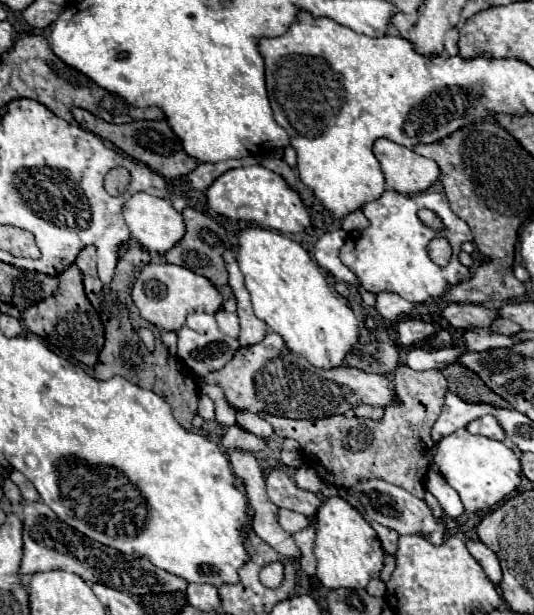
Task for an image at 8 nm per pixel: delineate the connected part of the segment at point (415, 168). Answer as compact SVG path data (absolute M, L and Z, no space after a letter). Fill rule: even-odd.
M379 138L375 142L373 154L383 168L387 188L401 194L423 192L439 178L439 166L433 160L387 138Z

